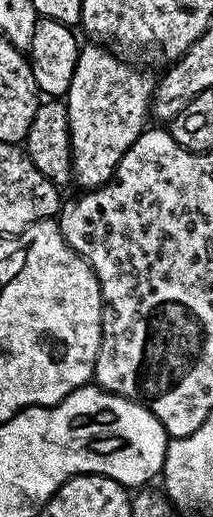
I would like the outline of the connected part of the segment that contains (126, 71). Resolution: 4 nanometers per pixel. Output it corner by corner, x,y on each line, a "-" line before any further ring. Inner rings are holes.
101,44
82,45
77,54
75,72
65,95
68,112
69,148
73,151
73,173
81,188
96,188
105,185
120,164
121,157
135,144
135,140
146,129
145,118
150,117
150,102
156,83
147,82
137,70
121,62
114,51

